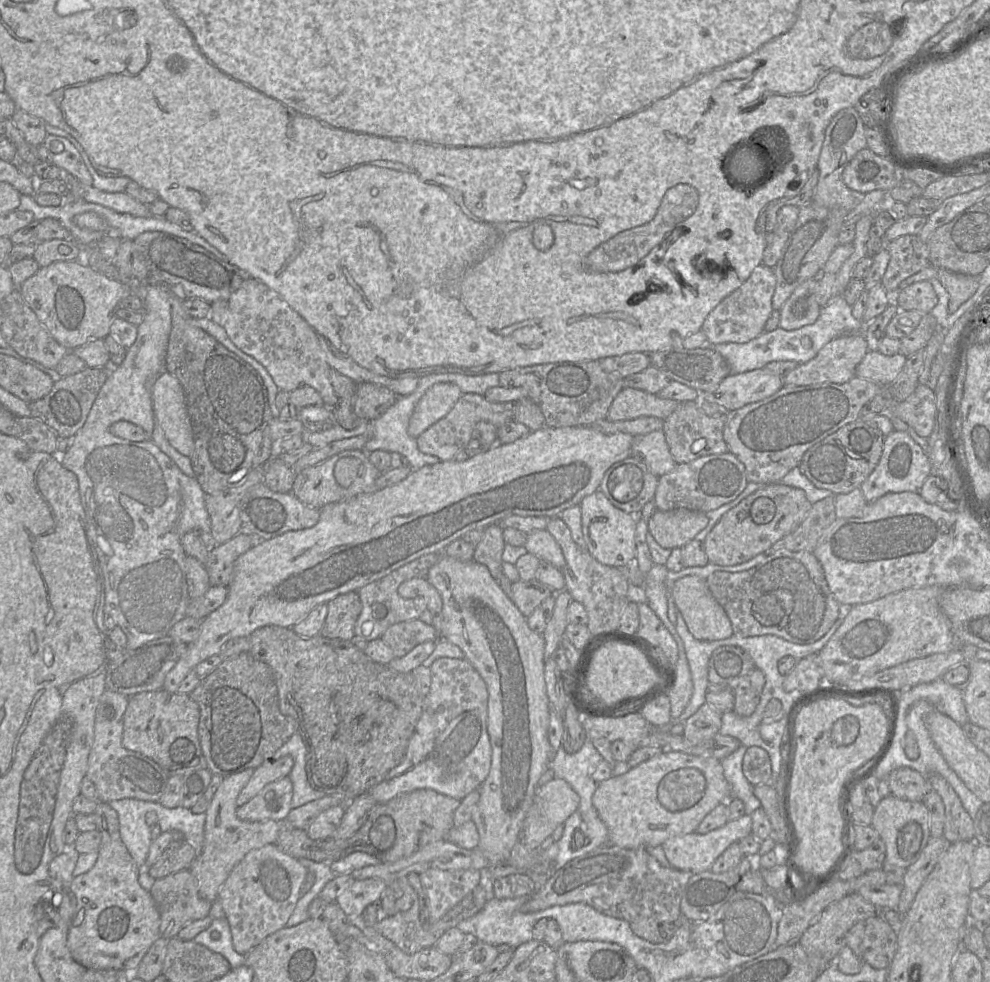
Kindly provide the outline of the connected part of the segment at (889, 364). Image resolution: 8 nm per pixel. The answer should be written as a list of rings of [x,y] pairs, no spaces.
[[[868,350],[856,367],[855,376],[888,386],[897,378],[906,360],[907,357],[900,352],[886,356],[879,351]]]

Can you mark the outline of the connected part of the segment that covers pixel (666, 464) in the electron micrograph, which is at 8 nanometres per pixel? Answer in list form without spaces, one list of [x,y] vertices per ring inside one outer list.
[[[662,429],[635,437],[630,455],[642,460],[649,471],[657,477],[669,473],[677,465]]]

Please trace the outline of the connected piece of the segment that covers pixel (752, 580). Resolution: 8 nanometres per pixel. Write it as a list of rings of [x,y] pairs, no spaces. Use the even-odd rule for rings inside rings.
[[[779,549],[749,570],[735,573],[715,571],[706,578],[706,585],[727,614],[733,635],[740,637],[769,634],[795,644],[813,643],[828,632],[845,610],[831,593],[819,561],[809,551]]]

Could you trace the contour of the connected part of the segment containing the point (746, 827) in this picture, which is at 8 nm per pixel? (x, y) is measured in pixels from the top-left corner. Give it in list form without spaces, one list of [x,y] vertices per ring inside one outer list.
[[[743,815],[725,825],[705,834],[691,832],[685,835],[668,838],[662,843],[664,855],[671,867],[688,871],[692,874],[701,873],[711,869],[715,860],[734,842],[752,833],[752,819],[750,815]]]

